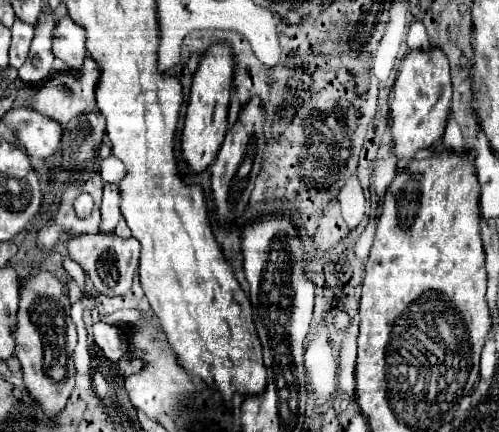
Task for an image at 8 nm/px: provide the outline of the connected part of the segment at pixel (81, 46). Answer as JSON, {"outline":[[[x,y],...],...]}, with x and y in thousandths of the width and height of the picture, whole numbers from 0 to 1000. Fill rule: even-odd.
{"outline":[[[126,39],[114,53],[106,72],[106,123],[138,155],[138,164],[158,164],[166,155],[166,137],[174,132],[170,67],[142,49],[142,39]]]}

